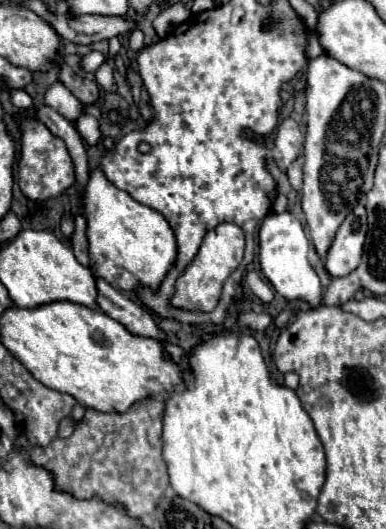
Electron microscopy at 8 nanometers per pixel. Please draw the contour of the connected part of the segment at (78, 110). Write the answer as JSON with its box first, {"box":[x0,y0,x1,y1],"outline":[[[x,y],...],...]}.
{"box":[49,83,85,121],"outline":[[[63,83],[49,87],[49,107],[59,111],[59,115],[63,115],[67,121],[77,121],[85,111],[83,103],[79,103],[79,99],[75,99],[75,95],[71,95],[71,91],[63,87]]]}

